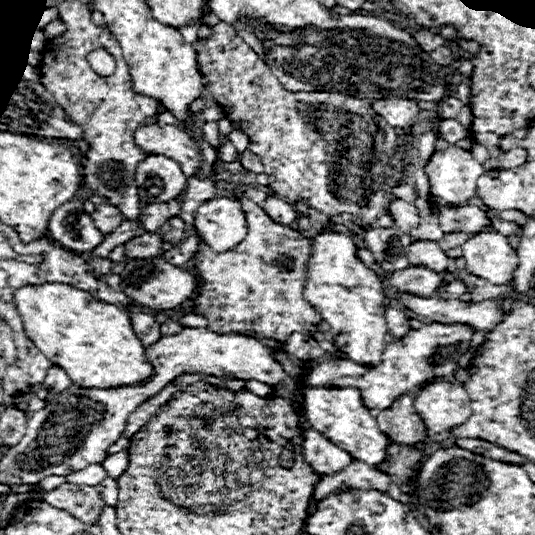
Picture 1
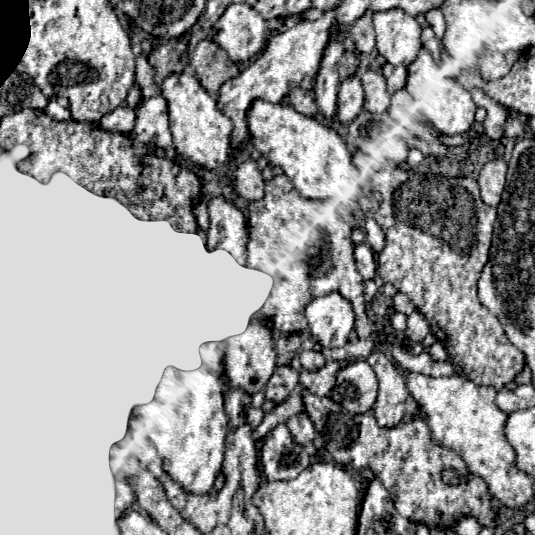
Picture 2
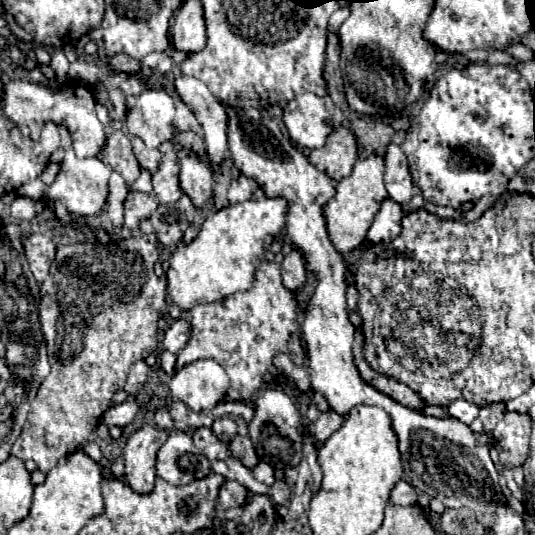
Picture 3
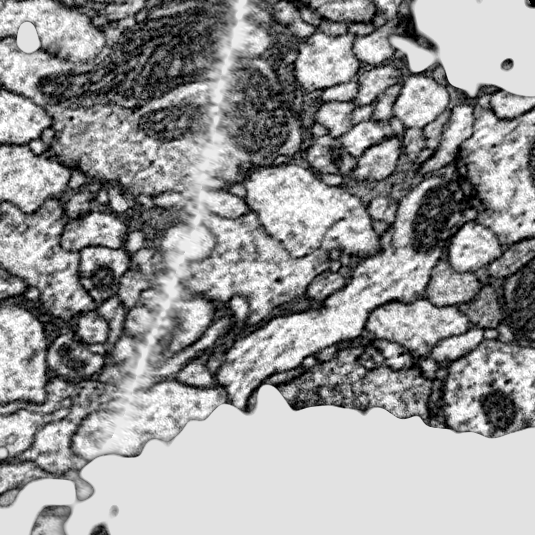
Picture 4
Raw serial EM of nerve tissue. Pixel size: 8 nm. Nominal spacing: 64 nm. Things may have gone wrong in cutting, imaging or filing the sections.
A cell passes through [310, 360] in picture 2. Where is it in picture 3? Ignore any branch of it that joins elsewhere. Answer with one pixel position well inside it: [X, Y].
[225, 429]

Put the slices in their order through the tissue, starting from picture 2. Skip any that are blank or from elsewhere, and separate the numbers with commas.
2, 1, 3, 4

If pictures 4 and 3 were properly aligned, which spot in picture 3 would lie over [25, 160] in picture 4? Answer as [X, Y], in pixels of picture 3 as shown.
[50, 492]

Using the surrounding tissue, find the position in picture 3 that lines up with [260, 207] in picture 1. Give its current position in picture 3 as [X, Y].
[175, 355]

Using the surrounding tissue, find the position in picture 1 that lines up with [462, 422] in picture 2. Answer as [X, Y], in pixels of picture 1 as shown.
[158, 67]

